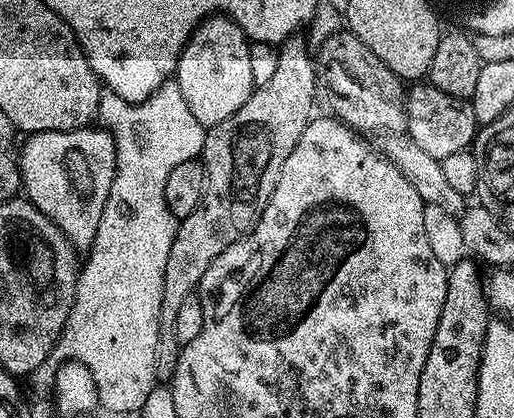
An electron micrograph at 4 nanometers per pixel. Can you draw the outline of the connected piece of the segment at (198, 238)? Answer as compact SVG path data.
M301 35L290 36L279 44L275 74L262 87L255 87L254 92L220 125L209 128L200 156L206 167L206 188L204 197L187 219L181 220L178 232L172 241L172 249L168 249L168 265L164 265L164 289L160 297L160 317L158 318L158 336L156 337L156 361L154 362L154 378L158 381L169 381L176 373L176 361L180 344L176 337L176 309L184 302L184 297L195 294L200 277L208 270L208 265L228 249L228 245L236 245L260 221L268 201L272 197L272 189L276 189L276 181L280 181L280 169L284 169L284 161L288 161L288 153L296 149L296 141L304 137L304 129L308 129L310 120L315 114L314 94L320 91L320 80L317 76L316 63L308 45Z

